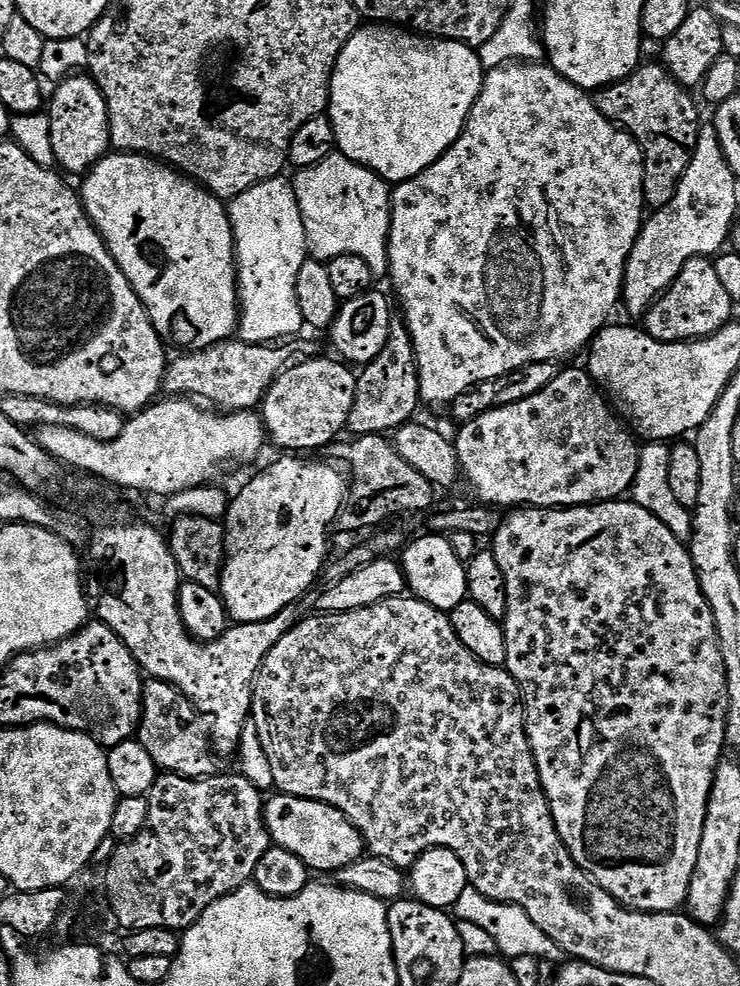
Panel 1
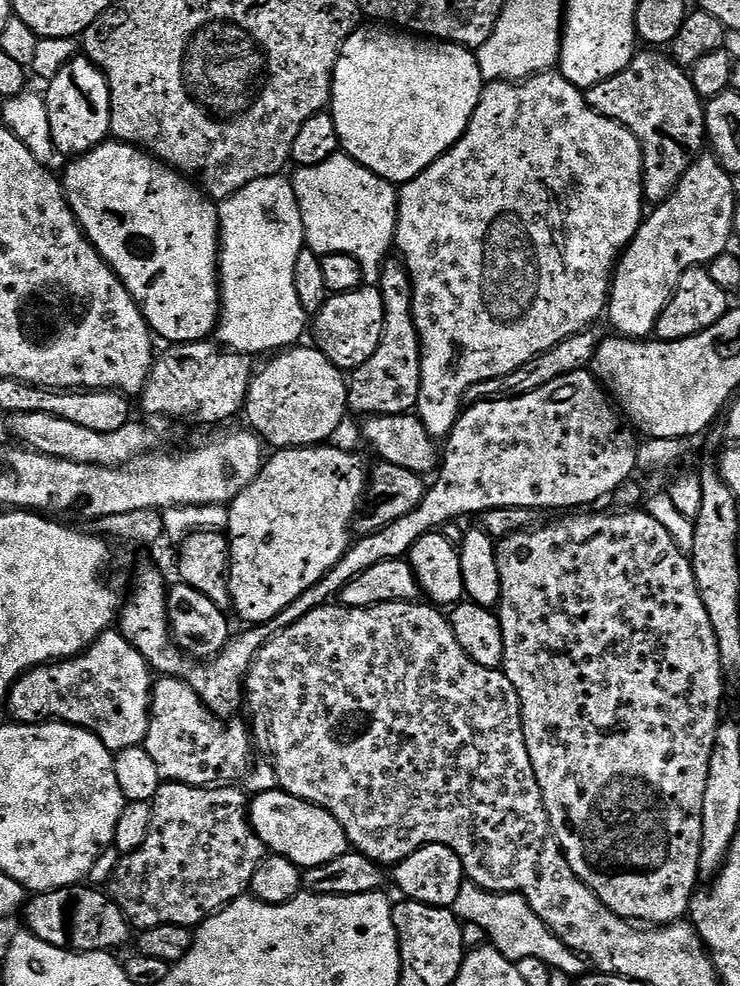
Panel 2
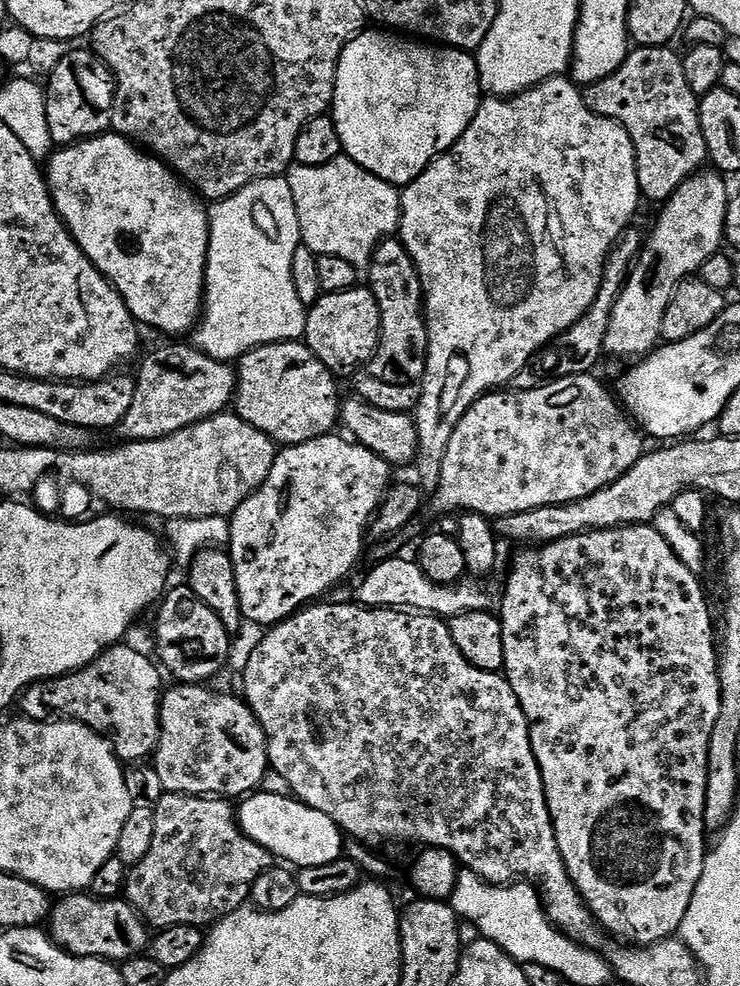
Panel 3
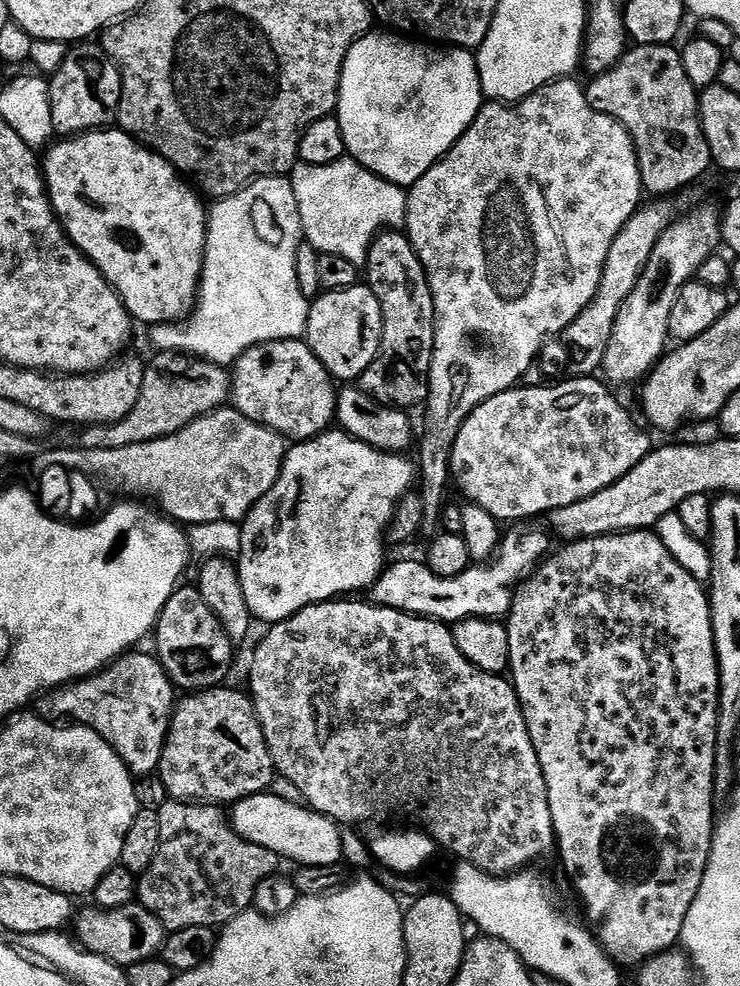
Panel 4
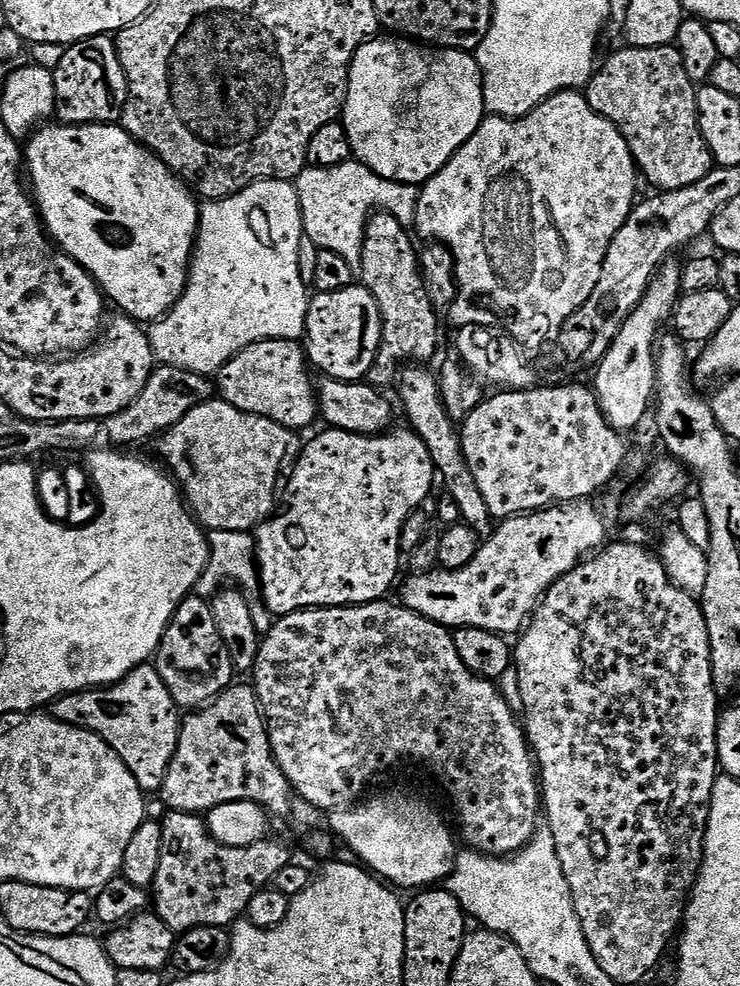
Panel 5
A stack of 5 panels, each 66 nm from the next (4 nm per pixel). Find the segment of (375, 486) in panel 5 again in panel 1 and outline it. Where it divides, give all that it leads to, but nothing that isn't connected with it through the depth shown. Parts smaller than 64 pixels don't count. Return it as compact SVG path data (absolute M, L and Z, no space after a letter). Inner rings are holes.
M284 454L281 456L284 456L284 457L282 457L281 460L274 461L273 464L269 466L269 468L262 469L261 472L258 473L257 476L254 477L253 480L250 481L249 484L246 485L245 488L242 489L241 492L237 494L237 496L233 495L231 497L230 503L228 505L228 515L225 516L222 521L224 525L224 569L222 570L222 578L220 579L220 586L219 586L218 591L219 591L220 597L224 599L224 605L226 606L226 610L228 611L229 617L231 617L231 619L235 621L235 623L237 624L249 624L250 622L262 622L263 620L269 620L270 618L274 618L286 606L290 606L291 604L297 603L297 601L301 599L299 596L302 595L303 592L306 591L307 588L310 587L311 584L314 583L315 580L319 578L320 571L322 571L324 568L324 563L326 563L325 568L326 568L326 565L329 563L328 531L330 531L331 528L334 528L334 525L337 523L337 521L339 521L340 510L341 508L344 507L347 501L347 498L348 498L349 491L350 491L349 481L346 479L345 473L343 471L341 471L342 473L340 473L338 469L331 468L331 466L328 464L319 464L319 462L316 460L304 460L308 458L301 458L299 455L296 455L296 454Z

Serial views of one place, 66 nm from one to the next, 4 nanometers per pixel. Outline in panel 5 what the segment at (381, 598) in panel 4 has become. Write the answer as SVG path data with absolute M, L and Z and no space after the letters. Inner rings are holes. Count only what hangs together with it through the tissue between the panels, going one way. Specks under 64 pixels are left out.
M573 502L523 516L509 516L495 528L466 566L409 575L409 580L399 585L403 607L449 630L481 628L516 634L528 623L550 585L582 558L605 547L609 539L608 524L592 502Z

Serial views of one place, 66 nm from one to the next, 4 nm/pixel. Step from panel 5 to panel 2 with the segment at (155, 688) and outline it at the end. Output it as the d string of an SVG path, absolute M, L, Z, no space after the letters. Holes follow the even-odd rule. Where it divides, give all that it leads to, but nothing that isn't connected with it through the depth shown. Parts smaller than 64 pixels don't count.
M109 630L104 632L95 640L90 647L85 648L83 652L79 652L77 656L71 656L69 660L62 660L53 662L51 664L42 664L39 668L31 668L30 671L25 672L16 684L12 687L8 694L6 707L13 721L18 724L39 724L41 722L63 722L66 724L73 724L79 728L86 728L89 732L93 732L95 736L101 740L104 745L115 754L128 747L138 747L143 745L144 739L148 734L148 727L152 718L152 685L154 683L154 673L148 667L146 658L142 658L142 654L134 647L130 641L121 634L119 630Z

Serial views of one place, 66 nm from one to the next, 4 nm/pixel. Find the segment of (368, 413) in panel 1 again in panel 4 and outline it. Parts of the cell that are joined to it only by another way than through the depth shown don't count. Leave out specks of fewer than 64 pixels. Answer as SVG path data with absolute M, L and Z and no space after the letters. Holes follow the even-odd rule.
M384 230L372 239L372 245L368 248L366 271L368 271L366 287L374 294L374 298L378 298L378 306L382 306L382 338L374 362L370 362L370 366L366 366L366 370L360 375L358 387L379 404L412 410L415 404L423 405L428 399L427 374L434 354L436 311L428 275L414 246L408 241L407 235L400 230Z

